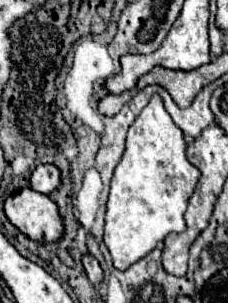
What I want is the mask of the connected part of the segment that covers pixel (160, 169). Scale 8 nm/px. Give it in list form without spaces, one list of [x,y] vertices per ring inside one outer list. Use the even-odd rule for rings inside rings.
[[[155,93],[129,127],[127,149],[111,179],[103,239],[115,269],[129,269],[151,253],[169,233],[181,233],[185,229],[183,215],[201,175],[199,169],[187,161],[185,149],[181,129],[167,113],[161,95]]]

